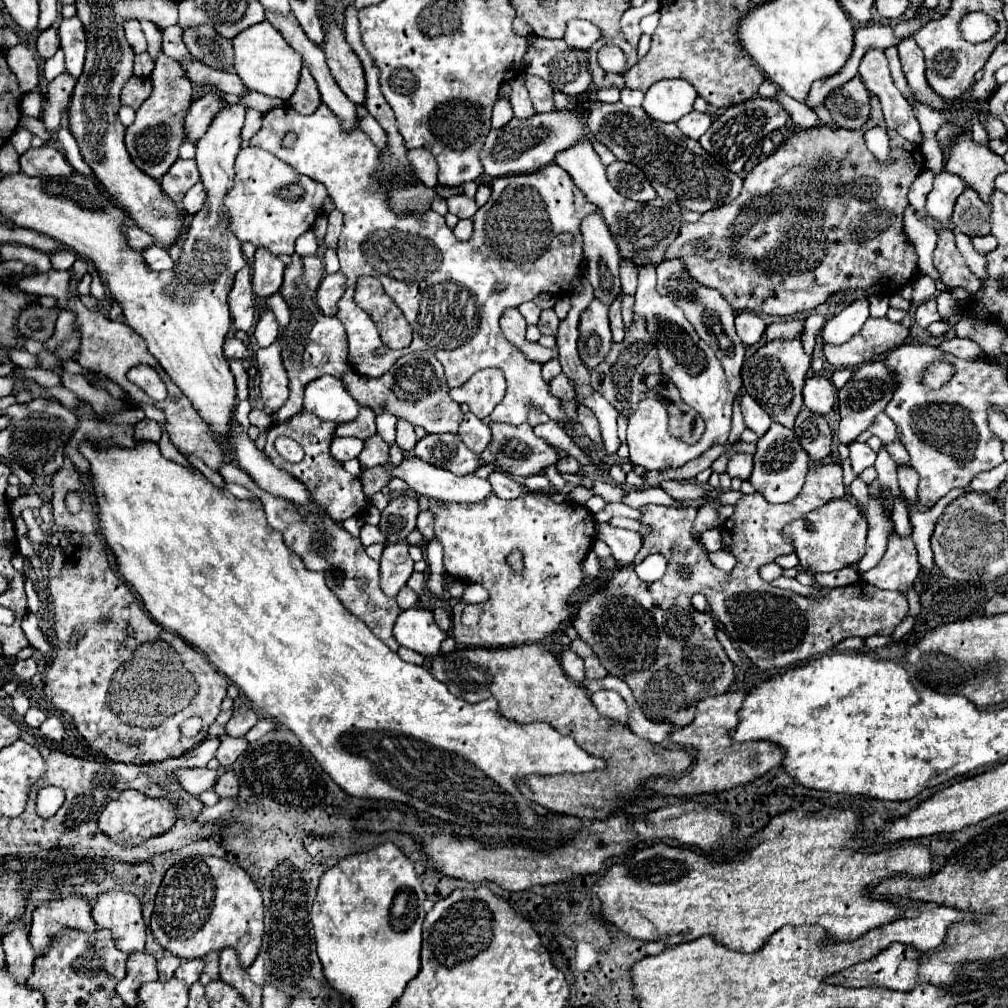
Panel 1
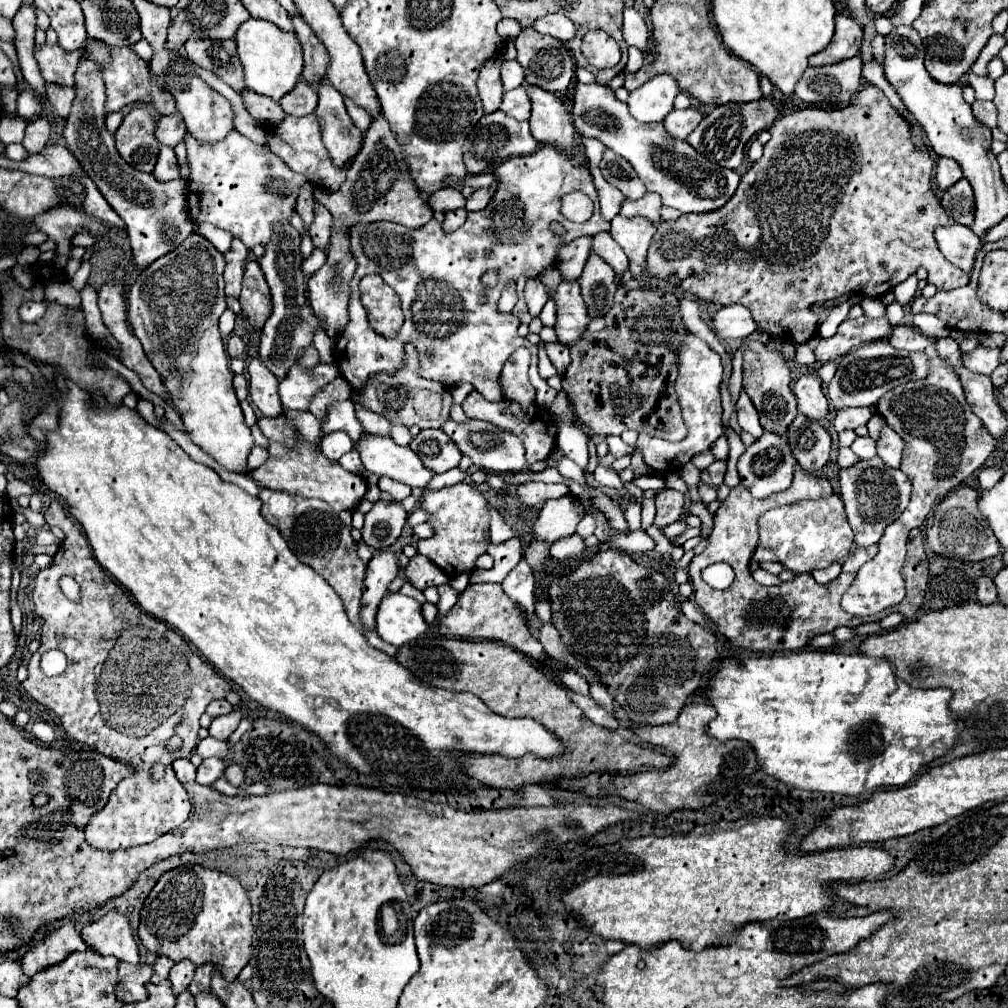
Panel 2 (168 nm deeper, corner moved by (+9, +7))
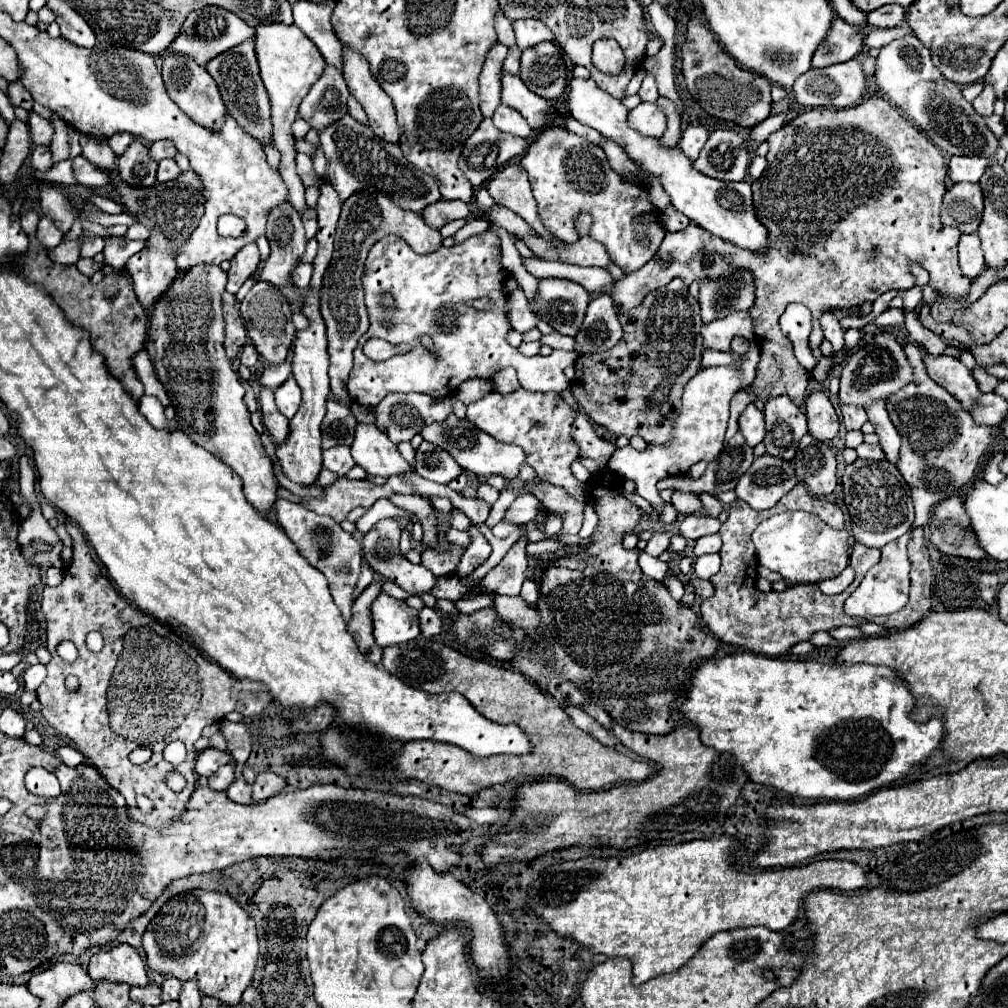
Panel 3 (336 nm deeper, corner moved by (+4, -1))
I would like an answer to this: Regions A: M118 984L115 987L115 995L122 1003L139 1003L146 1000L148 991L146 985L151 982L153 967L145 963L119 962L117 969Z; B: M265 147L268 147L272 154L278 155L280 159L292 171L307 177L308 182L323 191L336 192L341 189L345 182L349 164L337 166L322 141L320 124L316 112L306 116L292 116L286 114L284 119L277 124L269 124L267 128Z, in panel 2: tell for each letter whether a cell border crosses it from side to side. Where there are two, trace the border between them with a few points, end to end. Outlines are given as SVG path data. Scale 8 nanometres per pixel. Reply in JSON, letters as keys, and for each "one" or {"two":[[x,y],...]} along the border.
{"A":"one","B":"one"}

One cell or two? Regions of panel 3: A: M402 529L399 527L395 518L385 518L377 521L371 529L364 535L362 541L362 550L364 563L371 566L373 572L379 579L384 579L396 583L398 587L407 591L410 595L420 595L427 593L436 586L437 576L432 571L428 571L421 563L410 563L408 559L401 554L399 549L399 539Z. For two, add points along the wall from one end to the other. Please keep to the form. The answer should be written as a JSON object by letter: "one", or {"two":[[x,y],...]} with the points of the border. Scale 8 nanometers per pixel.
{"A":"one"}

